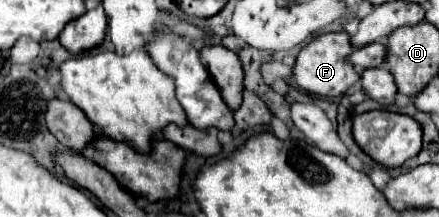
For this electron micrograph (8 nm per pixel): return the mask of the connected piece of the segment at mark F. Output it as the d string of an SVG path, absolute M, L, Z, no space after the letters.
M345 31L341 33L323 33L313 37L297 55L297 61L293 65L293 81L315 95L327 95L327 97L337 97L343 95L351 85L359 81L359 73L349 67L345 57L353 51L349 43L349 35Z

